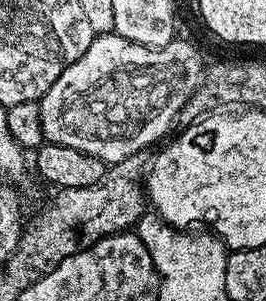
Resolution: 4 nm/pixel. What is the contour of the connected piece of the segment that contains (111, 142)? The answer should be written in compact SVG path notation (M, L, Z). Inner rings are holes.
M117 34L95 35L82 57L72 62L42 96L38 109L46 140L92 154L107 166L118 164L137 152L145 153L149 144L156 143L174 123L179 123L184 106L201 84L203 75L201 54L182 38L163 48L149 48Z

